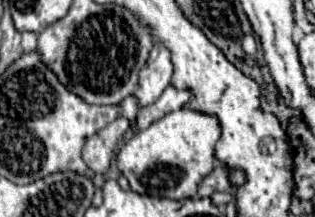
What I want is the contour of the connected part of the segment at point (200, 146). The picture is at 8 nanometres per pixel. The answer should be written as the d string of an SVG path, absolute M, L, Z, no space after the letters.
M178 109L154 121L148 129L138 131L120 149L116 163L128 177L130 189L142 195L186 199L198 191L200 181L214 169L214 147L220 139L220 123L216 115L200 113L194 109Z

